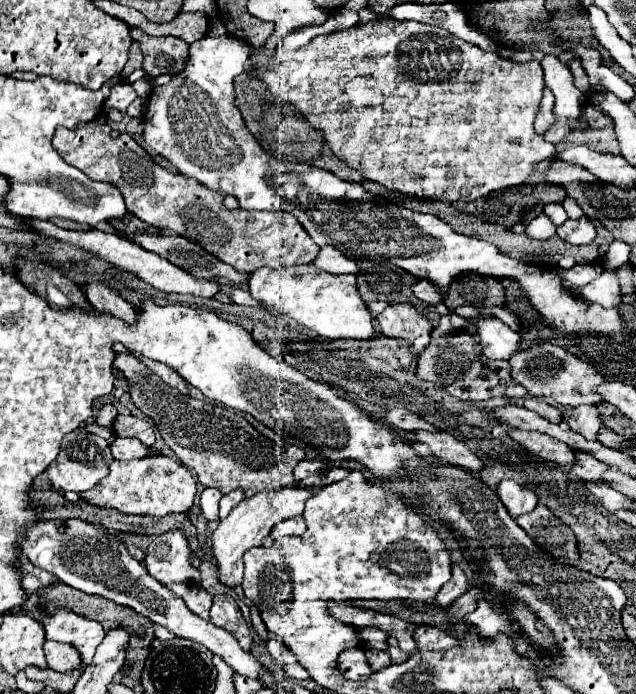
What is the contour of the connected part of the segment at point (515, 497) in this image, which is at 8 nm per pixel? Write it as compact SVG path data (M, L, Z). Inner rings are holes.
M502 480L498 484L496 494L500 496L502 504L512 514L512 518L516 518L520 514L526 514L526 512L532 512L538 504L538 496L530 488L520 486L514 480Z

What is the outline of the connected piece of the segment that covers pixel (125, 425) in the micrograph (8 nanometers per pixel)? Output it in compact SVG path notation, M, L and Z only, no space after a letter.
M118 416L114 420L114 434L116 436L124 436L124 438L138 438L144 446L152 446L154 444L154 432L150 428L150 424L138 416Z

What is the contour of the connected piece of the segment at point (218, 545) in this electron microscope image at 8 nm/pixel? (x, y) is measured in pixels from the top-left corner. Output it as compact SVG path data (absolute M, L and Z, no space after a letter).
M280 488L280 490L264 490L254 494L252 498L244 498L226 520L218 522L218 528L212 534L212 556L216 560L218 580L224 586L238 586L242 584L244 562L242 556L256 546L262 546L264 538L272 532L274 524L292 516L300 516L304 512L304 502L312 496L312 488Z

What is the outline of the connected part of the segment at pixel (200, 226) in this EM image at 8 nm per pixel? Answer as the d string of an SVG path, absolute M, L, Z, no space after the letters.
M90 120L74 130L58 126L52 144L64 162L82 170L88 178L114 184L122 192L128 212L142 222L190 238L238 272L248 274L262 266L286 268L310 264L320 252L320 246L314 244L290 212L228 210L224 208L222 194L206 188L194 178L162 168L130 134L124 132L112 138L108 124Z

